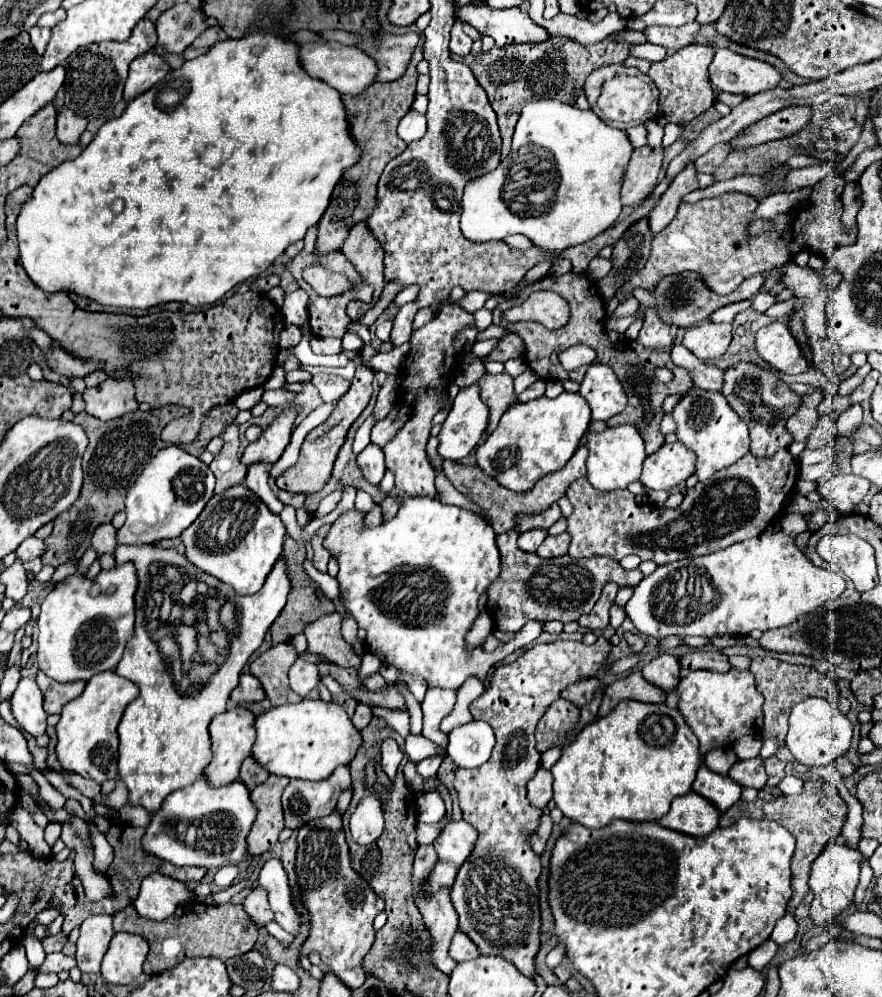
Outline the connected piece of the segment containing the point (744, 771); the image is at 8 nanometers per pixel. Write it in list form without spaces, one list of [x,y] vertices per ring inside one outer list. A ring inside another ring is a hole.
[[[760,757],[746,759],[746,761],[736,761],[732,769],[728,771],[728,777],[732,777],[738,785],[742,787],[752,787],[752,789],[762,789],[768,781],[768,775],[764,771],[764,763]]]

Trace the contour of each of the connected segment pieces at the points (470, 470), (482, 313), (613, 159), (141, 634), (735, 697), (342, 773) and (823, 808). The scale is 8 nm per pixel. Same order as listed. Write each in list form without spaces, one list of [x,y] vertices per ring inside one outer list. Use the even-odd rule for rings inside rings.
[[[586,445],[584,447],[578,447],[576,453],[572,455],[572,459],[566,463],[564,469],[556,471],[556,473],[550,473],[548,477],[542,477],[534,489],[530,489],[528,493],[514,493],[510,489],[504,489],[500,487],[492,477],[488,477],[478,465],[462,465],[462,463],[454,463],[454,461],[444,461],[442,463],[442,469],[444,469],[444,475],[448,477],[448,481],[466,497],[470,497],[474,503],[478,503],[484,511],[488,511],[490,515],[490,523],[494,527],[496,533],[506,533],[510,529],[516,529],[516,519],[520,515],[538,515],[542,513],[544,509],[548,509],[552,503],[556,503],[564,493],[566,489],[570,487],[570,483],[574,483],[576,479],[580,479],[582,475],[586,475],[586,457],[588,457],[588,449]]]
[[[484,307],[476,311],[473,315],[479,333],[492,324],[492,312]]]
[[[540,99],[528,103],[514,129],[512,149],[498,169],[470,179],[462,195],[460,231],[468,241],[486,243],[500,241],[506,235],[526,235],[534,247],[560,253],[568,247],[586,243],[612,227],[620,215],[620,181],[632,155],[632,145],[624,131],[606,125],[592,111],[580,111],[556,99]]]
[[[118,545],[116,551],[116,565],[134,563],[136,577],[138,577],[138,589],[134,595],[136,601],[136,623],[134,623],[134,637],[130,637],[130,645],[126,645],[126,653],[122,655],[122,661],[114,669],[120,677],[126,677],[134,681],[140,687],[140,697],[134,699],[118,725],[120,735],[120,759],[118,759],[118,771],[120,779],[126,783],[130,791],[130,803],[144,807],[148,813],[154,813],[160,809],[162,801],[176,789],[192,785],[198,777],[202,777],[202,771],[212,759],[210,749],[210,735],[208,725],[214,715],[226,711],[228,697],[232,689],[238,685],[238,677],[248,663],[250,655],[262,645],[266,631],[274,623],[274,619],[280,615],[280,611],[286,605],[286,595],[290,591],[290,581],[286,575],[286,563],[276,561],[272,573],[266,577],[266,583],[262,589],[254,595],[234,595],[234,603],[238,605],[240,613],[240,627],[238,635],[230,643],[230,651],[226,661],[220,665],[218,671],[210,675],[210,679],[194,681],[194,685],[188,685],[188,689],[176,687],[176,681],[172,679],[172,673],[166,667],[166,659],[160,653],[158,643],[150,637],[144,613],[156,613],[162,609],[160,603],[160,581],[162,577],[154,577],[154,562],[182,567],[188,575],[199,582],[204,582],[209,588],[221,585],[221,582],[210,576],[192,563],[185,555],[179,554],[174,549],[154,547],[154,545]]]
[[[730,669],[726,673],[716,671],[690,671],[678,683],[678,711],[700,741],[700,753],[708,753],[716,747],[730,747],[744,735],[758,735],[762,731],[762,695],[754,685],[754,675],[746,669]]]
[[[346,765],[338,767],[324,781],[298,781],[292,779],[282,795],[284,821],[290,829],[300,829],[308,821],[326,817],[334,811],[338,795],[344,789],[350,789],[350,769]]]
[[[806,781],[800,795],[778,797],[778,799],[772,799],[772,801],[756,799],[752,803],[738,801],[736,805],[732,805],[728,811],[724,811],[720,815],[720,827],[730,827],[740,817],[772,819],[772,821],[780,823],[782,827],[786,827],[796,837],[796,851],[794,851],[794,857],[792,857],[792,863],[790,863],[794,895],[792,895],[792,899],[788,903],[788,911],[792,913],[796,909],[796,905],[802,901],[804,893],[808,891],[810,865],[814,863],[818,853],[822,853],[822,849],[828,843],[832,843],[842,833],[842,825],[846,821],[846,813],[848,813],[848,807],[846,807],[844,799],[840,797],[840,793],[838,793],[838,789],[834,785],[830,785],[826,781]]]

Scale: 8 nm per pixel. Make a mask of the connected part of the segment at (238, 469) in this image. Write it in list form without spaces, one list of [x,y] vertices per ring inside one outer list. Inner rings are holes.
[[[234,423],[224,429],[222,439],[224,439],[224,447],[210,463],[210,469],[216,475],[216,493],[222,493],[232,485],[242,483],[248,469],[238,459],[238,427]]]

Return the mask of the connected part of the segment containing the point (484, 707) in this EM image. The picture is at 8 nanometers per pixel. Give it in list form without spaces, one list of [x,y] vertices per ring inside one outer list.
[[[598,637],[594,645],[584,645],[576,641],[554,641],[548,645],[536,645],[528,649],[510,665],[502,665],[494,671],[490,687],[470,705],[474,719],[490,723],[496,731],[496,745],[492,757],[478,769],[458,769],[454,787],[460,797],[460,809],[464,821],[472,823],[478,829],[478,841],[474,843],[474,853],[458,869],[458,877],[450,889],[452,905],[458,913],[458,929],[466,933],[478,947],[480,955],[502,955],[508,961],[514,961],[514,967],[534,979],[538,969],[534,963],[536,953],[540,951],[540,905],[538,905],[538,877],[542,873],[540,857],[532,851],[528,837],[540,825],[542,809],[530,807],[526,799],[526,783],[534,777],[540,765],[540,753],[534,747],[534,729],[546,707],[560,699],[560,691],[570,683],[592,677],[604,663],[612,645]]]

